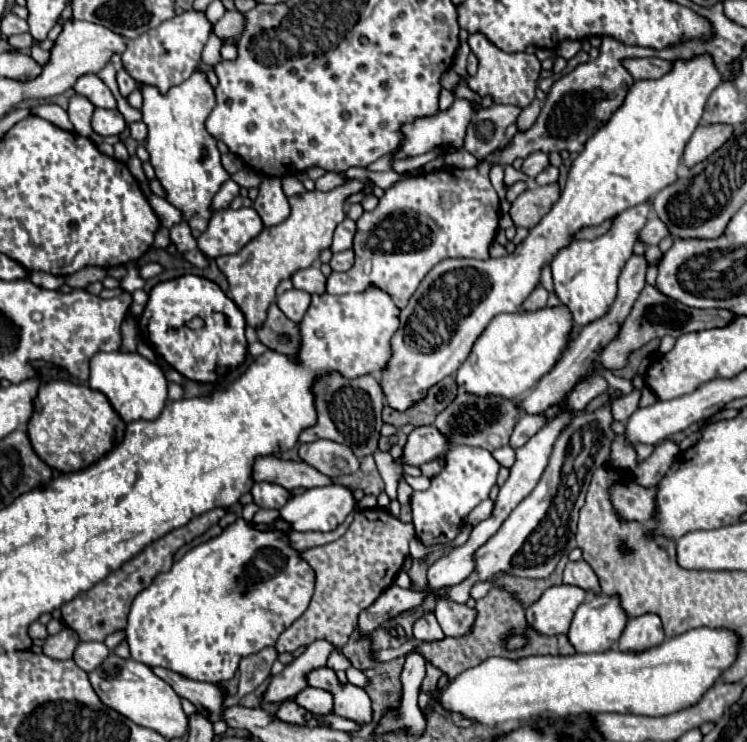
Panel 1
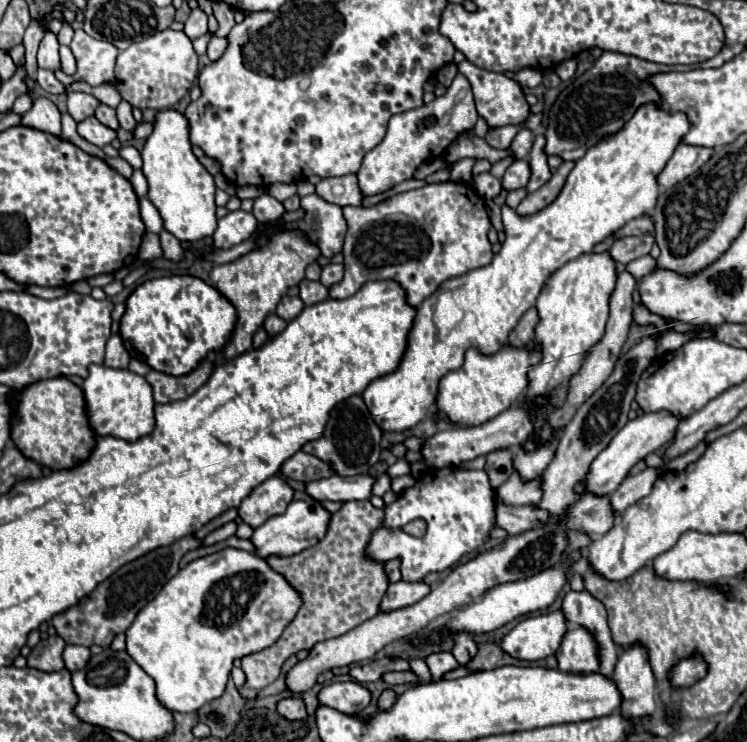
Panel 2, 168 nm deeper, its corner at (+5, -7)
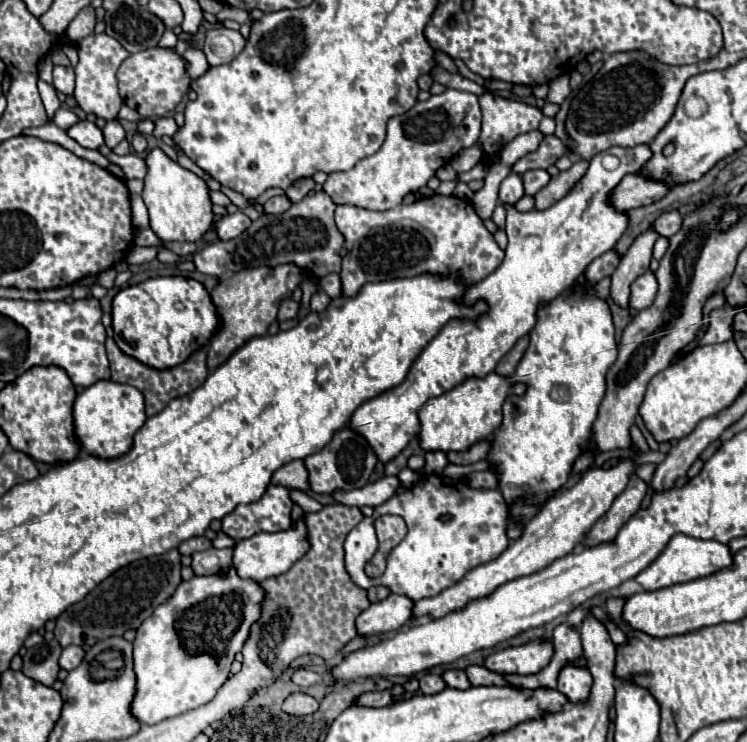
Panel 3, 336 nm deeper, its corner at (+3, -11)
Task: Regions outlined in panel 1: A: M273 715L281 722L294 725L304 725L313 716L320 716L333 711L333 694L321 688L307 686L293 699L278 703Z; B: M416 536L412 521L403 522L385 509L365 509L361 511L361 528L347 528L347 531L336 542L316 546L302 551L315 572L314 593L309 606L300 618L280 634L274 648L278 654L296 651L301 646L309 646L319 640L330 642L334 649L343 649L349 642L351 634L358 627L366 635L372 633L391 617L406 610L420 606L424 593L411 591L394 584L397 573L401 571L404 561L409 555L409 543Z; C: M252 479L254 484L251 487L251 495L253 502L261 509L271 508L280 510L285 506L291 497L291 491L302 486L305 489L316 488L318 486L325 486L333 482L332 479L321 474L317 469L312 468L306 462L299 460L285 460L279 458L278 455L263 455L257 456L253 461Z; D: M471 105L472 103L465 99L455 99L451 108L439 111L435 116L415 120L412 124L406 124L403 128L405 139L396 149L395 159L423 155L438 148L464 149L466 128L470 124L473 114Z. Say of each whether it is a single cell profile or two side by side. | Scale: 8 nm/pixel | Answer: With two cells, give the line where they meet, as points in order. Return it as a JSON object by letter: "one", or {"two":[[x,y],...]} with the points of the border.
{"A":{"two":[[292,700],[303,707],[314,715]]},"B":{"two":[[393,583],[358,614],[356,617],[357,626]]},"C":{"two":[[254,482],[269,481],[276,483],[284,487],[289,493]]},"D":"one"}

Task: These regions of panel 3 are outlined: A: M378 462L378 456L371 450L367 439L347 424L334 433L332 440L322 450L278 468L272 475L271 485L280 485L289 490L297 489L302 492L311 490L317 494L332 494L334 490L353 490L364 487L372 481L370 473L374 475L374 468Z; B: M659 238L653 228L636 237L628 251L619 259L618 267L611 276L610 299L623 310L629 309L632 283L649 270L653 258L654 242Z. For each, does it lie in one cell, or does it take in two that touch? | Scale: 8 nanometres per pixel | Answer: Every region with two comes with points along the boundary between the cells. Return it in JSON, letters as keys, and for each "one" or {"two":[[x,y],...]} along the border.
{"A":{"two":[[303,459],[308,474],[311,489]]},"B":"one"}

